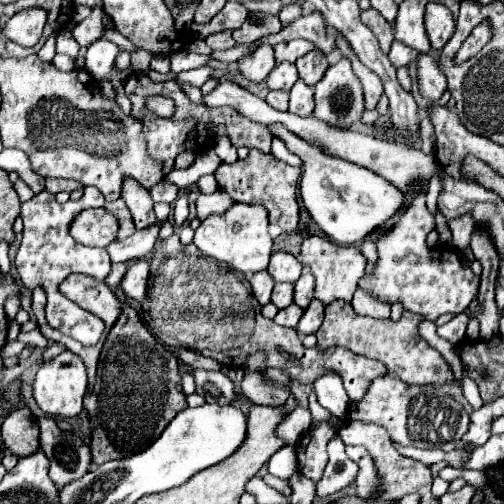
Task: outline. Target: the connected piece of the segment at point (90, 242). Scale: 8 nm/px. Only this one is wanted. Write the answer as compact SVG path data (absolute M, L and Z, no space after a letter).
M104 208L82 210L70 224L70 236L84 246L108 246L118 234L118 220Z

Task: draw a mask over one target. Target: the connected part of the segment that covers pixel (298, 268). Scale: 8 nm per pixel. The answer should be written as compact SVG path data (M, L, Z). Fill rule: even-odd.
M276 252L270 258L268 272L274 278L274 282L296 282L302 274L302 264L296 256L288 252Z

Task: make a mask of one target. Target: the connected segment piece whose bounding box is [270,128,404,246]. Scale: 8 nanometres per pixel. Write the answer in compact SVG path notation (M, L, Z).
M270 128L270 132L282 138L288 150L302 158L304 172L300 180L300 196L306 210L328 236L328 240L340 246L360 244L372 230L384 228L386 222L404 206L402 192L368 168L328 156L318 148L304 144L304 140L292 136L292 132L286 132L286 128Z

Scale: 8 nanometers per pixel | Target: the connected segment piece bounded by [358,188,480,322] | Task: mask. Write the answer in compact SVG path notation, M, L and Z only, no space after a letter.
M420 188L414 192L410 204L402 208L396 218L400 220L390 230L382 230L382 236L376 240L378 260L372 274L362 276L358 288L366 290L380 302L388 302L390 306L400 302L404 310L420 314L432 322L446 312L464 312L470 302L478 298L480 276L462 262L456 248L440 246L438 252L438 248L430 248L426 244L426 236L436 228L434 214L426 208L426 190Z

